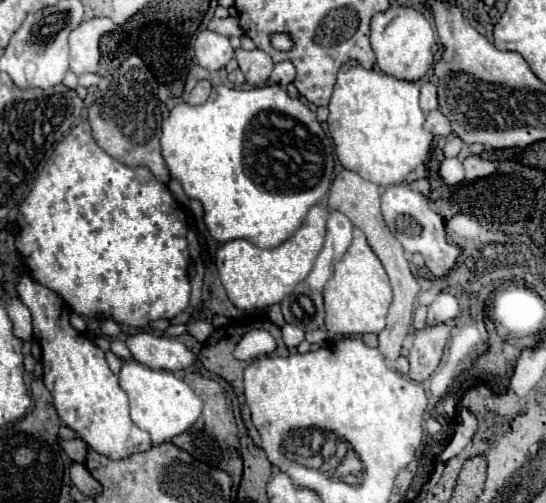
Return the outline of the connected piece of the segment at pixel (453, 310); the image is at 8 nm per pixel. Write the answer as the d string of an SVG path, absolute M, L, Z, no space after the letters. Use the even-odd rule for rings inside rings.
M438 294L428 306L428 326L450 322L458 316L458 300L452 294Z

